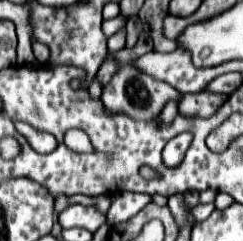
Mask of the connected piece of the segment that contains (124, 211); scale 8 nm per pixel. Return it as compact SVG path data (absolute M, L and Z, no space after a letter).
M118 191L112 195L112 207L106 215L106 221L110 225L118 225L118 223L126 223L128 219L132 219L142 207L146 207L152 201L152 197L148 197L146 193L130 193L130 191Z

